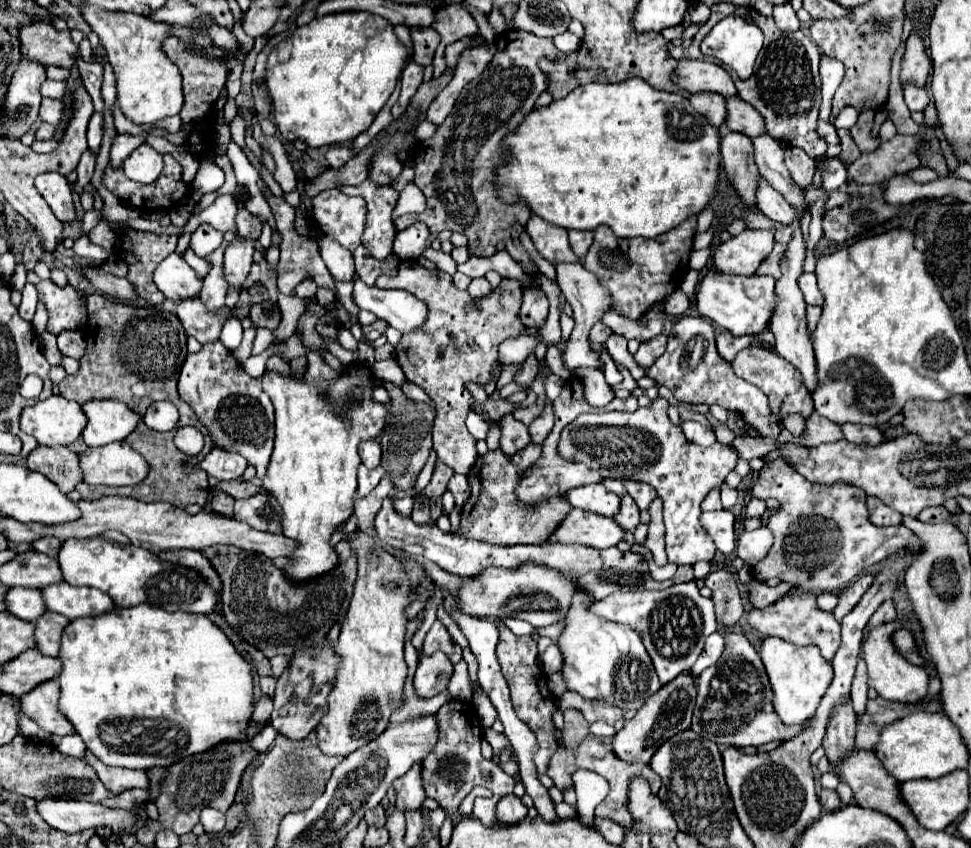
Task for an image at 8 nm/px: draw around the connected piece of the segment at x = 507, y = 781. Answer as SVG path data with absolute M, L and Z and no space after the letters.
M450 700L438 710L438 726L440 726L440 740L436 748L424 758L422 762L422 778L424 778L424 790L426 796L434 798L440 802L440 806L446 810L446 814L454 816L452 824L460 820L458 816L458 806L472 792L474 786L484 786L490 790L490 796L480 796L474 800L474 810L472 816L480 818L484 824L492 826L496 824L496 802L502 796L502 792L512 790L514 778L508 776L496 762L488 760L480 752L480 742L482 742L482 728L476 716L476 710L468 702L460 700Z

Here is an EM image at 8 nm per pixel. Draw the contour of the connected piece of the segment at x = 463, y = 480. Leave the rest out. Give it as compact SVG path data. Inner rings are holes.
M454 474L448 482L448 488L456 498L456 506L462 506L464 500L468 498L468 478L462 474Z

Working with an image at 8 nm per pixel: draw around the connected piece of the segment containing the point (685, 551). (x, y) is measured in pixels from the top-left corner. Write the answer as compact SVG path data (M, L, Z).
M658 396L650 406L636 412L620 412L622 424L604 424L602 416L596 416L596 424L580 428L564 428L558 442L558 452L566 460L582 462L592 470L598 470L604 478L636 480L650 484L664 502L666 524L666 554L672 564L694 564L698 560L710 562L716 546L712 538L700 526L700 504L712 488L720 488L728 472L734 470L738 454L726 444L712 444L702 448L686 440L682 424L674 424L668 418L668 400Z

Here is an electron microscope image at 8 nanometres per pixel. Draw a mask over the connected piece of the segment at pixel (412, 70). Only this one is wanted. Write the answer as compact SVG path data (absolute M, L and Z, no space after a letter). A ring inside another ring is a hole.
M410 62L404 68L404 72L402 72L402 84L400 84L400 98L392 106L392 118L398 118L406 110L410 98L416 94L418 86L422 82L422 74L424 74L424 68L418 66L418 64L414 64L414 62Z

